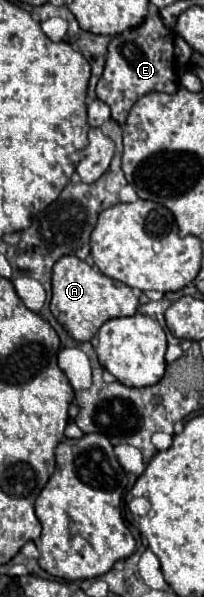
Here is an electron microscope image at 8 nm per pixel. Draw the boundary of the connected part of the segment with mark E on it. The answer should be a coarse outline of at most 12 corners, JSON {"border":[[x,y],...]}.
{"border":[[147,16],[109,44],[97,96],[125,122],[179,88],[175,32]]}

